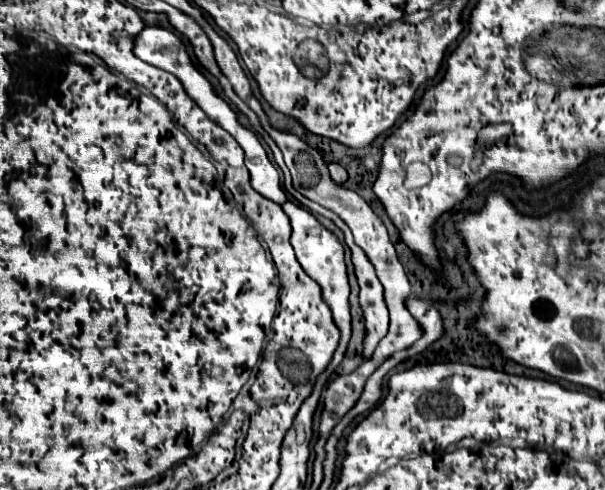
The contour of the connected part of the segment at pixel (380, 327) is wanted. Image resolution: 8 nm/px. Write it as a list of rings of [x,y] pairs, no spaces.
[[[336,217],[340,229],[346,235],[346,245],[352,249],[352,263],[356,269],[358,285],[360,285],[360,305],[366,321],[366,341],[364,341],[364,357],[370,357],[378,345],[378,341],[388,333],[388,307],[384,301],[384,287],[376,275],[374,265],[370,263],[364,249],[354,243],[350,227]]]

